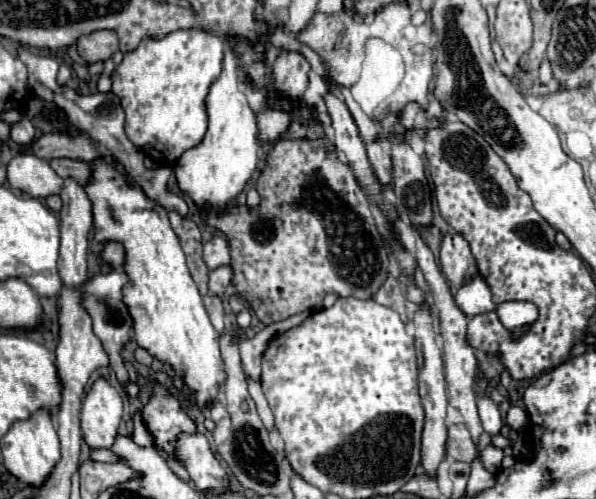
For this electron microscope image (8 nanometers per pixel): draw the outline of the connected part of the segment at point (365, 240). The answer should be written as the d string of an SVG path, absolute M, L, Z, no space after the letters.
M329 138L275 142L257 180L257 192L261 204L253 210L237 206L223 216L201 212L201 218L227 236L233 286L263 324L273 324L293 314L315 310L329 292L369 300L383 286L389 266L387 242L383 240L383 234L379 234L377 220L363 188L357 184L351 168L339 158Z

